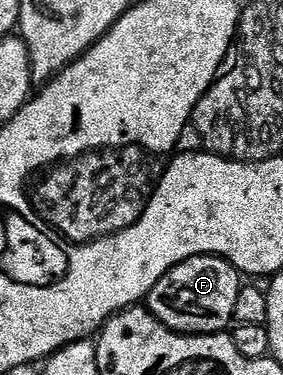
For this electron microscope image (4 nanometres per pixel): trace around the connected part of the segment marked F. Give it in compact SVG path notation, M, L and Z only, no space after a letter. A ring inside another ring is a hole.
M192 256L155 282L147 297L147 307L172 332L206 336L212 332L224 332L234 323L235 301L242 286L242 273L222 256Z

